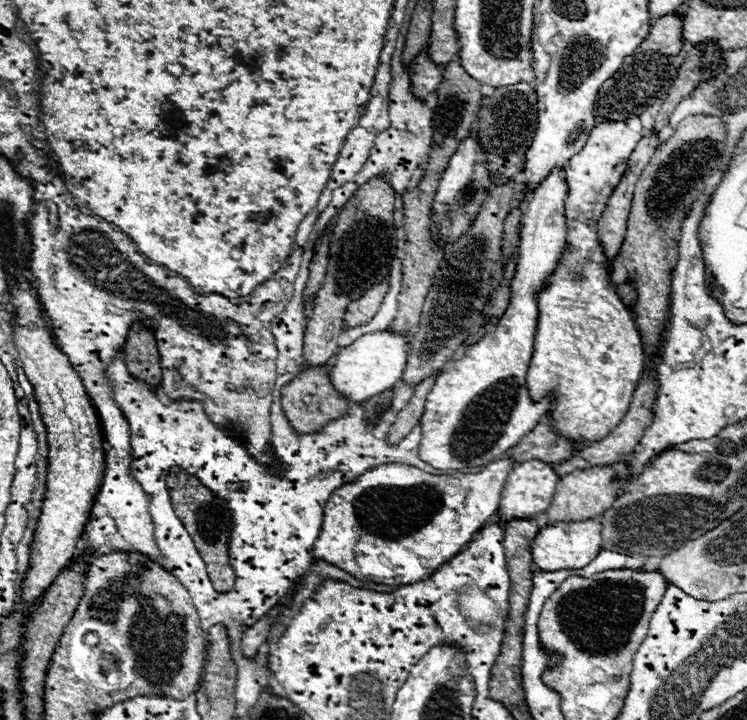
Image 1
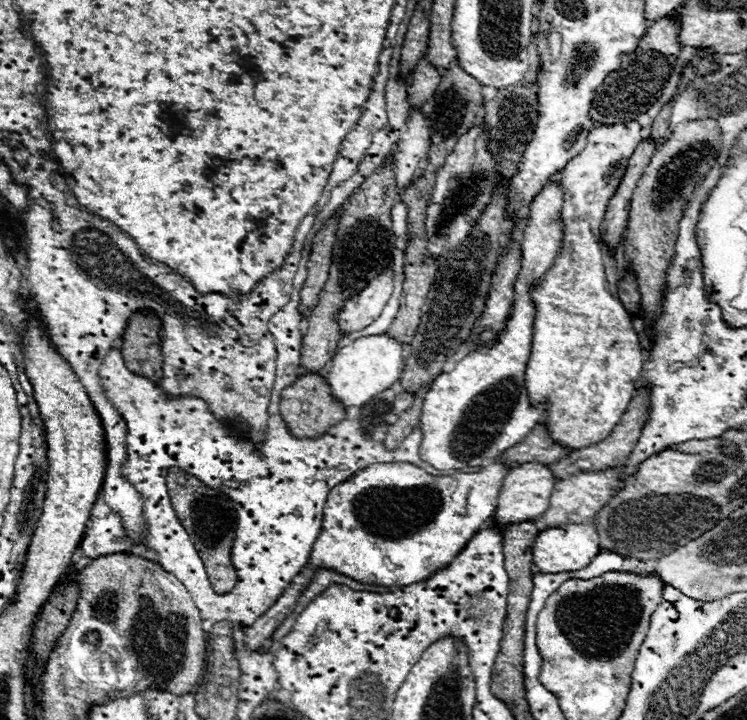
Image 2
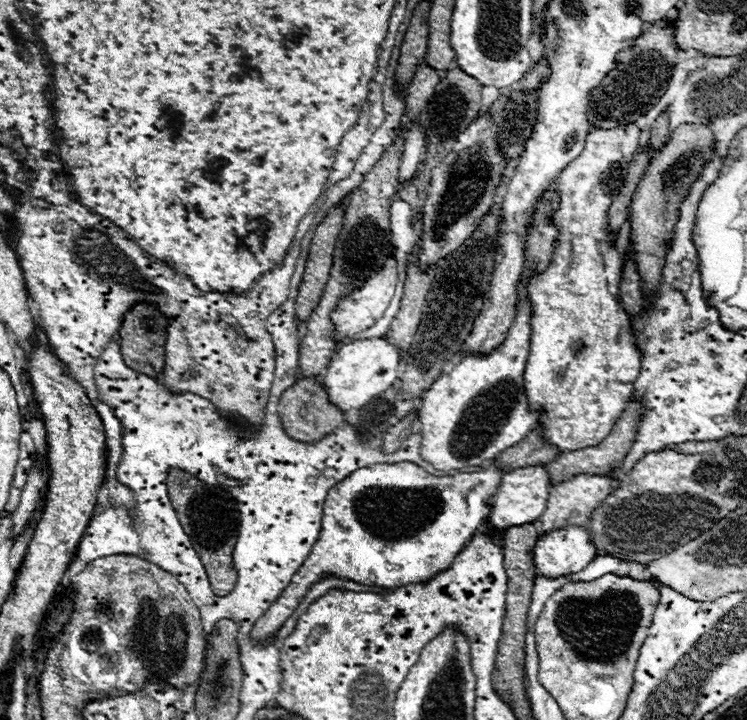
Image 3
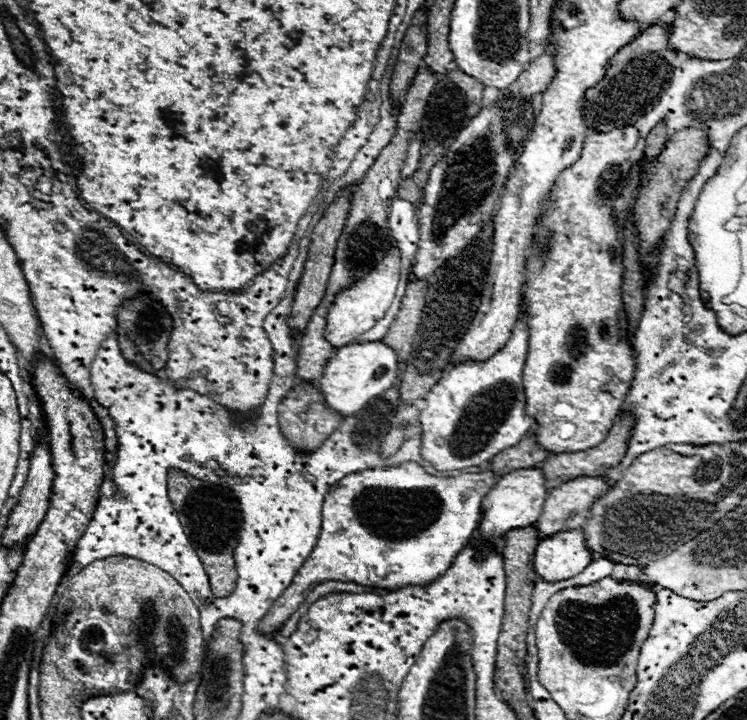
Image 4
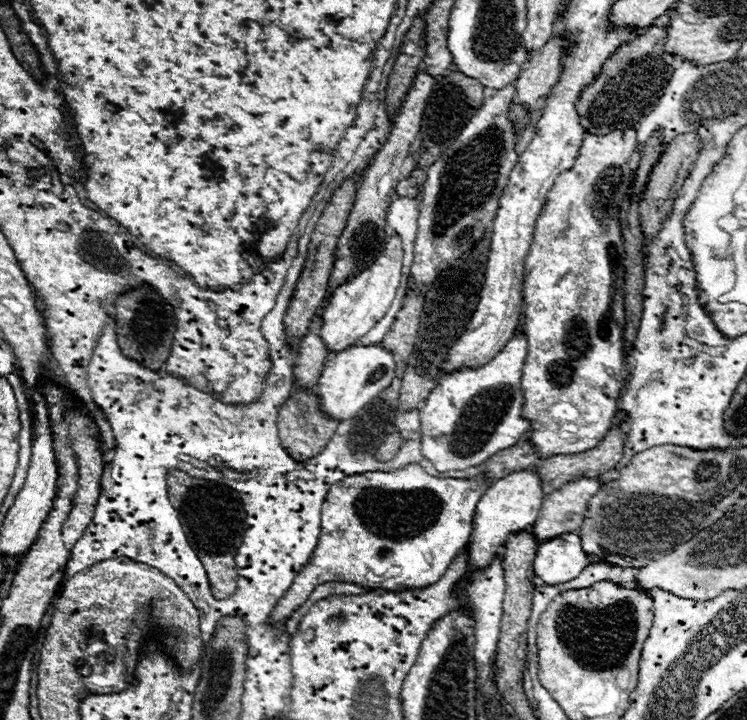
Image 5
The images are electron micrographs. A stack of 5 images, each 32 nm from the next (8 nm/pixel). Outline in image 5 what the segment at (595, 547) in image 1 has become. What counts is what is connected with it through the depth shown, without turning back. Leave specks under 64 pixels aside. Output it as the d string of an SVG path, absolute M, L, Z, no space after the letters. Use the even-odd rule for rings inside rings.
M572 532L538 544L534 572L548 586L556 586L576 578L588 564L590 560L580 546L580 536Z

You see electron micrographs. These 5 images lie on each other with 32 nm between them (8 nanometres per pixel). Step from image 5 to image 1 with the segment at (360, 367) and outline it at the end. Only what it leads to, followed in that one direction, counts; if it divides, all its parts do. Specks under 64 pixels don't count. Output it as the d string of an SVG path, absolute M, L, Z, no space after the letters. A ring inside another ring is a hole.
M374 332L358 338L350 346L342 348L332 358L330 368L330 382L334 390L348 398L350 404L362 404L364 400L372 398L374 394L380 394L388 388L392 388L404 372L406 366L406 340L400 336L386 332Z

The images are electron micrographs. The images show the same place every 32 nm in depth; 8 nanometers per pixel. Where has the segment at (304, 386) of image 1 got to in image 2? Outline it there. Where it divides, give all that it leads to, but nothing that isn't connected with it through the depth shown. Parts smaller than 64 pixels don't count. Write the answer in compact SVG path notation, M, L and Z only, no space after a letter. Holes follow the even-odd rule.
M304 374L292 386L282 390L280 416L286 422L286 428L294 438L320 438L322 434L328 432L330 426L346 418L346 410L342 404L334 402L330 388L326 386L320 374Z

